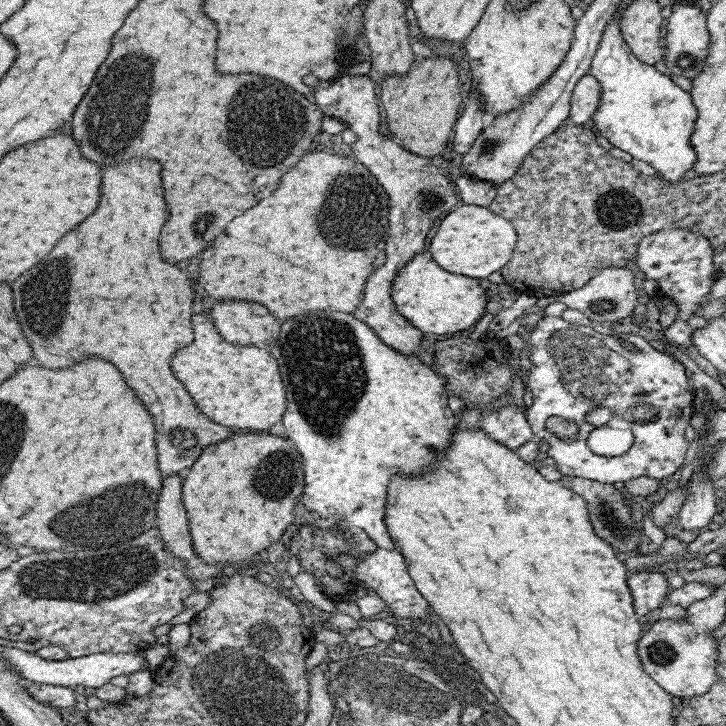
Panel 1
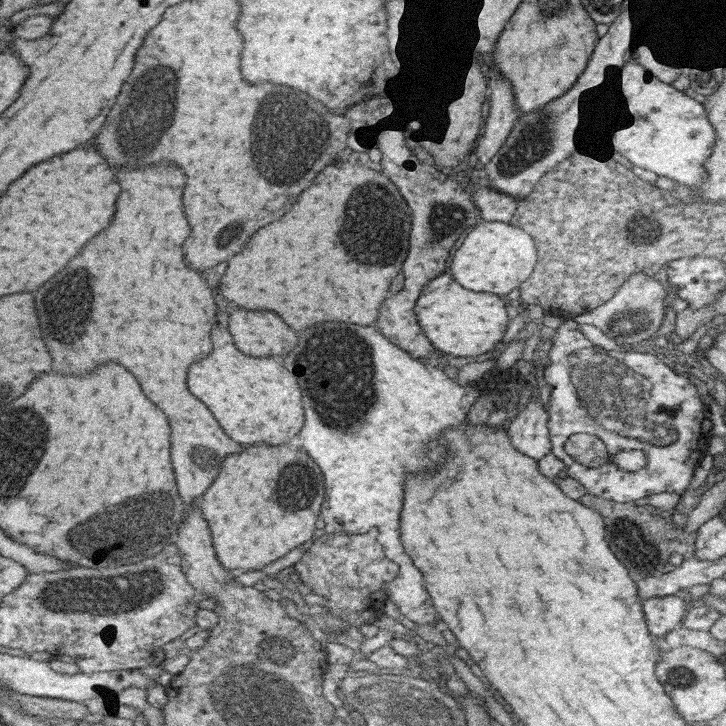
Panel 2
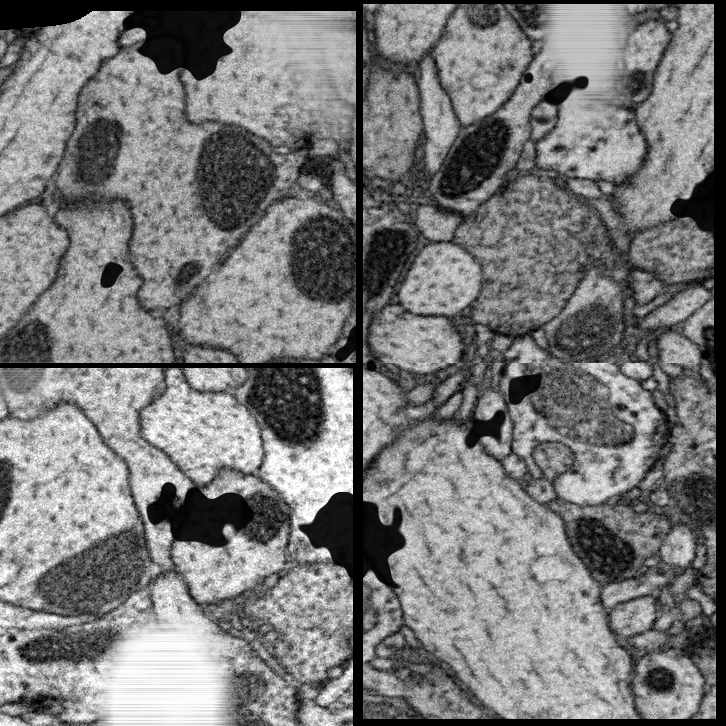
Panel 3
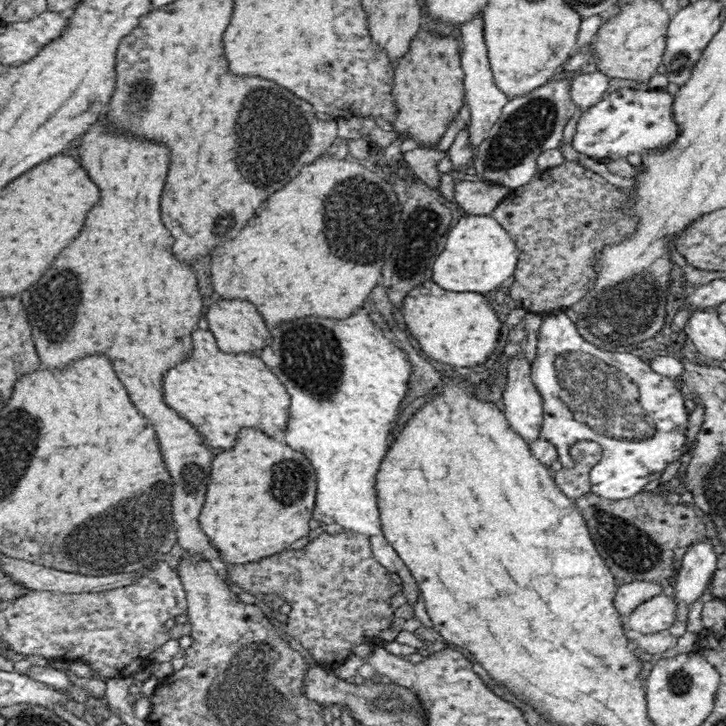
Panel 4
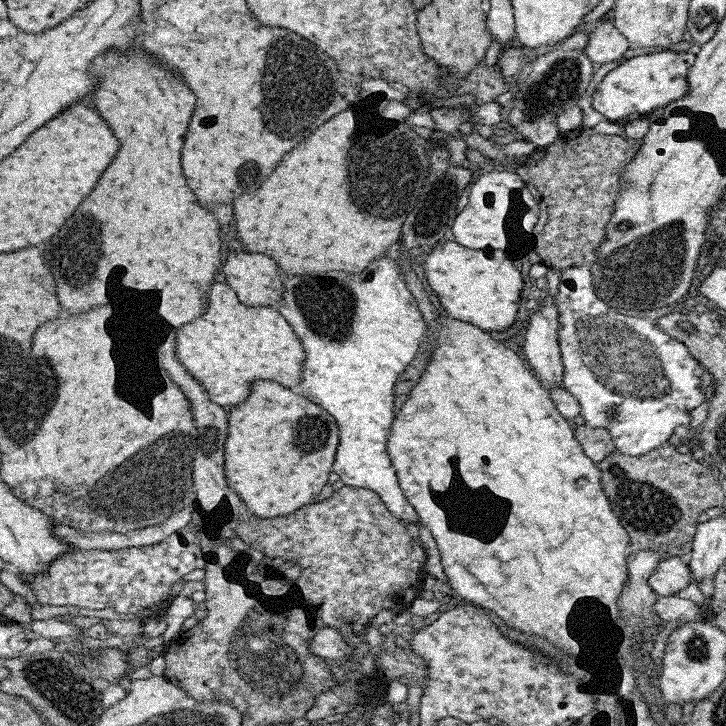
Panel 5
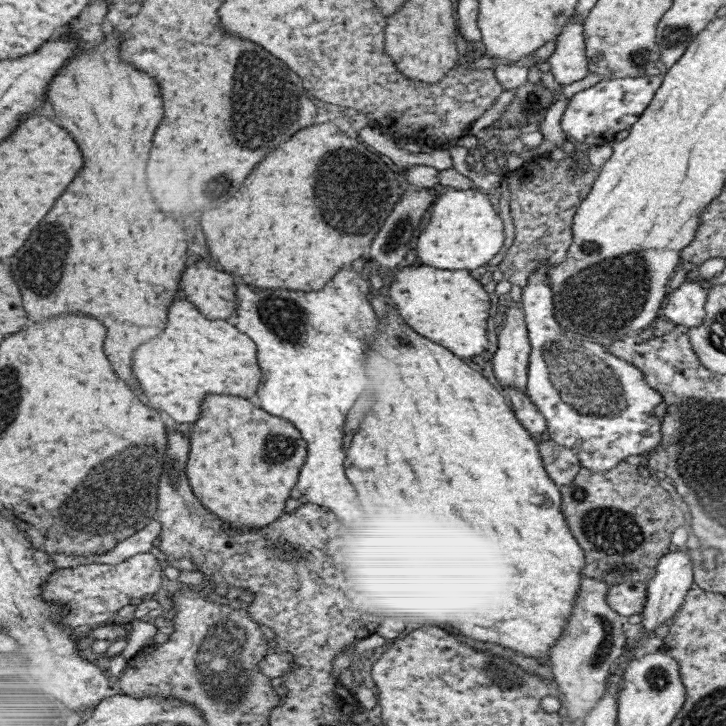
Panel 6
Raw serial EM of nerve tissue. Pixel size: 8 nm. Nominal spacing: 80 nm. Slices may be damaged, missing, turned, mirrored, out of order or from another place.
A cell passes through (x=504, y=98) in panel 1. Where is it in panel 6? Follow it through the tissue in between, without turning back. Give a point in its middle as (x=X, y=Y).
(x=522, y=5)

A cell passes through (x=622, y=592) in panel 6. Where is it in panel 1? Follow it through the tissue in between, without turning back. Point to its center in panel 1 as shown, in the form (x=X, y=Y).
(x=648, y=590)

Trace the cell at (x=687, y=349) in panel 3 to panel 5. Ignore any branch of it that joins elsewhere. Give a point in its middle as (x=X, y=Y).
(x=724, y=287)

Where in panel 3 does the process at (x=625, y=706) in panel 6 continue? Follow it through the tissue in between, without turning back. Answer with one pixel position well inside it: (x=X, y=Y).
(x=666, y=687)

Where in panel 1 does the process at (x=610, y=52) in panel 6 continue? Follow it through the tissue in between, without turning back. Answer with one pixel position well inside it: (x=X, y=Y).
(x=640, y=23)

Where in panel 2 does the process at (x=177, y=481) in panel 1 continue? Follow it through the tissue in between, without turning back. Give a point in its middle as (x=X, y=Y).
(x=247, y=706)

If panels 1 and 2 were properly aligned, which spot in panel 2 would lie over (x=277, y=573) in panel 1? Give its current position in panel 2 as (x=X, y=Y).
(x=297, y=590)

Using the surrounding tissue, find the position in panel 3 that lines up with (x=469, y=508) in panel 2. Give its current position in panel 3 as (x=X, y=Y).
(x=436, y=521)

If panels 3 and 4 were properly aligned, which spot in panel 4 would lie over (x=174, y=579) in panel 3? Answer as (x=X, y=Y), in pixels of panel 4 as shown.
(x=198, y=545)

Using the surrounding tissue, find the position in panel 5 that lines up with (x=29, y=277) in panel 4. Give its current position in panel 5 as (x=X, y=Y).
(x=52, y=232)

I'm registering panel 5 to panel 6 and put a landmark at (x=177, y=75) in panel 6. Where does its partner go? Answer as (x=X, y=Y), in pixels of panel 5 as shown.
(x=208, y=56)

